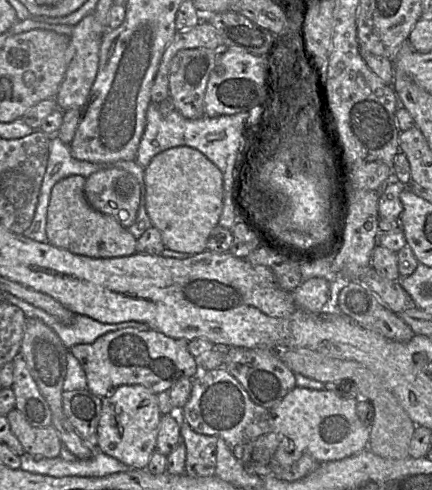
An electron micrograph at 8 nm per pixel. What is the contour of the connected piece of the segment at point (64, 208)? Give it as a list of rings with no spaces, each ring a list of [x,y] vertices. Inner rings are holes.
[[[71,175],[59,180],[52,188],[46,217],[47,242],[53,246],[66,249],[74,254],[91,258],[115,258],[130,256],[136,251],[137,239],[117,222],[112,216],[103,214],[88,203],[85,193],[86,178],[80,175]]]

